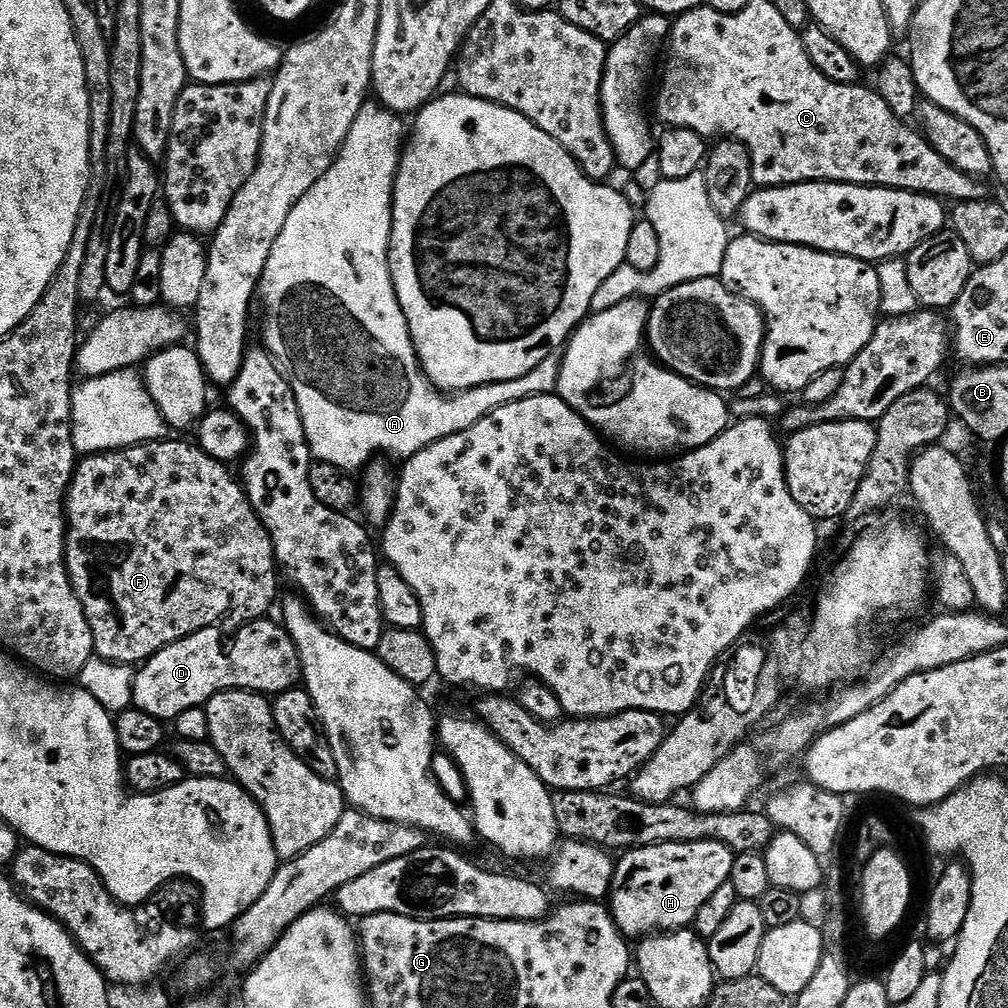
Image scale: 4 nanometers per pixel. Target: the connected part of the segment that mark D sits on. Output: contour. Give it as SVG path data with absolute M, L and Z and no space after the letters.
M272 618L250 620L239 625L236 637L229 642L220 633L219 627L203 628L178 642L168 644L158 650L150 659L143 661L136 672L132 702L146 714L156 716L162 722L172 722L182 710L202 708L216 692L258 692L275 694L297 687L301 679L300 659L294 642L288 636L283 623L272 621Z

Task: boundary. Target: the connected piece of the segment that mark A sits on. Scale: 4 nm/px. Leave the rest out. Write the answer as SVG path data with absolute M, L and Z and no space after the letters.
M366 102L362 106L362 110L358 114L358 118L354 118L354 126L350 126L350 134L346 134L344 144L341 146L335 162L330 166L330 170L326 170L326 174L322 174L322 178L318 178L318 182L314 182L314 186L310 186L308 193L296 203L294 210L290 210L290 218L286 218L286 226L282 226L282 234L278 234L274 248L270 250L270 258L264 267L258 289L259 303L264 303L264 341L262 344L267 355L273 358L279 357L280 340L284 343L285 350L288 351L288 360L292 363L290 383L302 416L302 426L308 448L316 460L330 462L330 466L343 468L349 474L355 473L355 468L360 470L373 463L374 458L379 457L376 456L379 452L385 452L388 456L400 456L399 458L413 456L426 446L430 446L450 434L458 434L462 430L474 426L474 422L478 422L483 416L490 414L496 408L501 408L504 404L521 400L527 396L546 396L555 393L556 383L560 377L561 357L553 354L547 356L542 362L538 362L538 366L534 366L534 370L530 370L530 374L526 374L522 378L510 382L483 384L455 394L445 394L428 381L428 375L420 367L420 360L416 357L416 348L412 345L408 323L402 314L402 306L396 297L396 291L392 285L392 275L388 269L388 240L392 236L392 183L396 181L396 171L406 143L406 132L405 129L404 132L400 129L400 120L401 117L397 113L391 112L389 108L379 102Z

